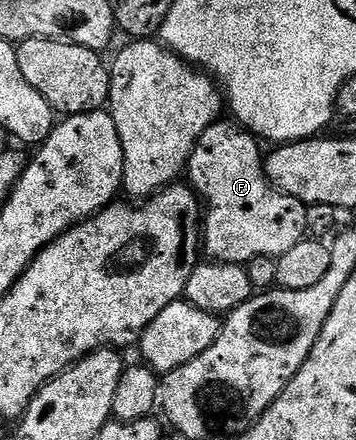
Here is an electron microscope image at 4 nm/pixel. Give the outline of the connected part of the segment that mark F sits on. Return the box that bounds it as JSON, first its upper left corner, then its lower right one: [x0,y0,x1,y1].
[185,122,307,265]

